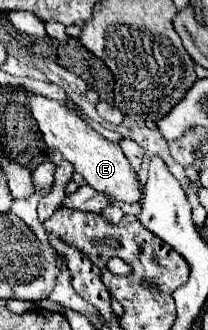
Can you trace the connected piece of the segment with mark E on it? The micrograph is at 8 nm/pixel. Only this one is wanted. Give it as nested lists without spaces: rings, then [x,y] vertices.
[[[28,92],[28,106],[32,110],[34,120],[38,122],[38,128],[44,136],[44,142],[48,148],[60,152],[68,162],[74,164],[74,170],[84,176],[86,184],[90,184],[94,190],[112,196],[114,200],[122,202],[140,202],[140,182],[136,172],[132,170],[130,162],[122,154],[120,146],[100,136],[96,130],[92,130],[78,114],[74,114],[68,106],[64,106],[58,100]]]

